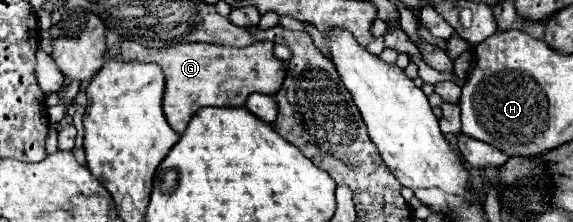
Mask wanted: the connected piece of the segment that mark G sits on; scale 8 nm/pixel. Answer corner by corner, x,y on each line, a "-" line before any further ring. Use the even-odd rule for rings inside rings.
122,42
122,60
140,60
162,64
166,76
164,114
168,124
182,134
198,108
204,106
244,106
246,98
254,92
274,96
286,76
284,62
274,56
274,42
254,42
246,48
216,46
206,42
176,44
172,48
144,48
136,42

